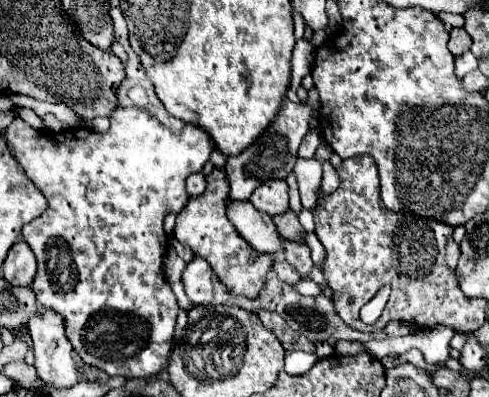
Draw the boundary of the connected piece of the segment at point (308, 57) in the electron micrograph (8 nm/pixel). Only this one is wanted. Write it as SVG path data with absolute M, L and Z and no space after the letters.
M300 39L292 53L292 79L290 79L290 89L286 95L290 101L300 103L296 89L300 87L302 77L312 71L312 65L314 65L314 47L306 39Z

